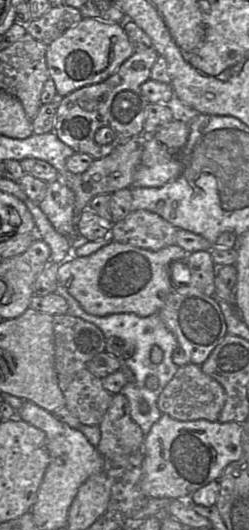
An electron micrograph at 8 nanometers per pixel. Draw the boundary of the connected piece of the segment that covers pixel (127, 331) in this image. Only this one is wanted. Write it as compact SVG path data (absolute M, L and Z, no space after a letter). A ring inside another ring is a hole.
M59 286L56 293L60 294L68 303L68 315L81 318L85 321L96 325L107 338L115 336L122 339L124 342L130 342L135 346L135 352L131 358L126 359L123 363L134 374L134 381L129 381L122 389L121 393L127 398L130 404L130 414L135 423L137 423L144 436L150 432L154 423L156 423L162 416L162 412L158 408L157 400L166 387L172 380L179 366L172 360L174 350L179 346L174 334L167 329L163 323L160 314L154 313L147 317L139 317L133 313L118 313L107 316L94 316L87 313L79 304L79 302L72 297L67 290ZM154 346L158 346L163 351L163 360L159 364L154 364L151 361L150 354ZM149 376L155 376L159 379L159 386L155 390L150 390L146 387L146 379ZM147 402L150 406L150 411L147 414L140 412L140 403Z

